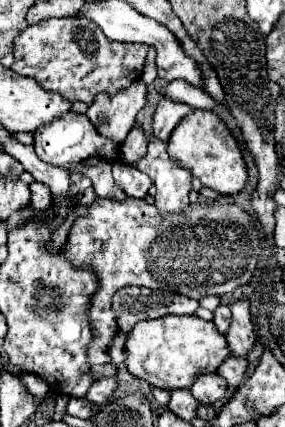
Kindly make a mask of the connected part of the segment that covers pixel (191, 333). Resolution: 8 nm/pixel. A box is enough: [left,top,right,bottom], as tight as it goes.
[127,316,231,390]

